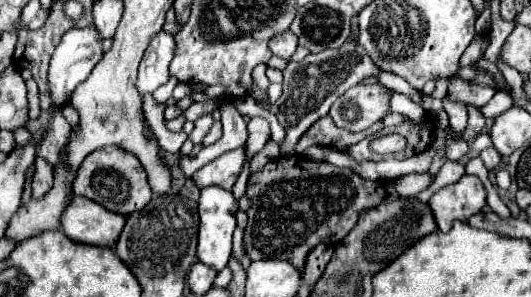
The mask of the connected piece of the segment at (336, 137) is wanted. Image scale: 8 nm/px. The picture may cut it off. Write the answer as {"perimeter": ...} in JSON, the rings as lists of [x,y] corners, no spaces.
{"perimeter":[[[324,116],[318,122],[314,122],[314,126],[310,126],[310,130],[306,130],[306,134],[302,134],[302,138],[298,140],[298,146],[296,146],[296,154],[302,154],[310,146],[328,146],[328,148],[336,148],[336,150],[346,150],[348,146],[360,142],[366,136],[368,136],[368,132],[342,130],[328,116]]]}

